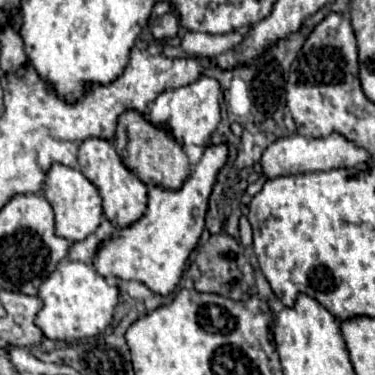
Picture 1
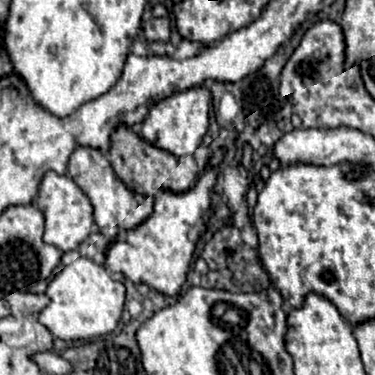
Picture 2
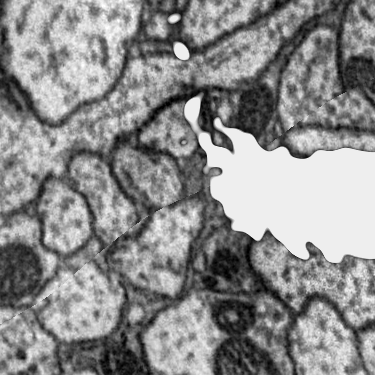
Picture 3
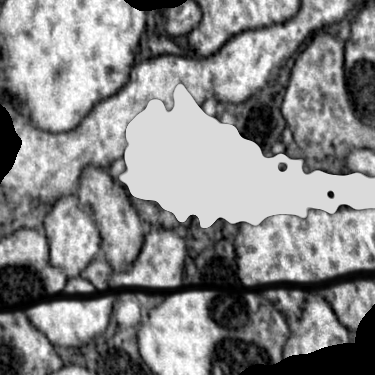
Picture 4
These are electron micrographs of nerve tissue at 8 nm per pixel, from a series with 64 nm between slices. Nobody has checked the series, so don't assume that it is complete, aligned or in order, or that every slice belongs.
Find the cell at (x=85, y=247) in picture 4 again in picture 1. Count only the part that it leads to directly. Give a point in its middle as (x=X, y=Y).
(x=78, y=203)

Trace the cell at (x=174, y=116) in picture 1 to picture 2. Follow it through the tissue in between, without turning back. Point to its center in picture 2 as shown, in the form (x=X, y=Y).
(x=178, y=124)

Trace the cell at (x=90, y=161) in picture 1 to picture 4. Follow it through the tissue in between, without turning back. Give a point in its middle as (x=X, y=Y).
(x=122, y=232)

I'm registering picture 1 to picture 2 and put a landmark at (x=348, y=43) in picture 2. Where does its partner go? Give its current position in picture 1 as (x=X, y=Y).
(x=355, y=38)

